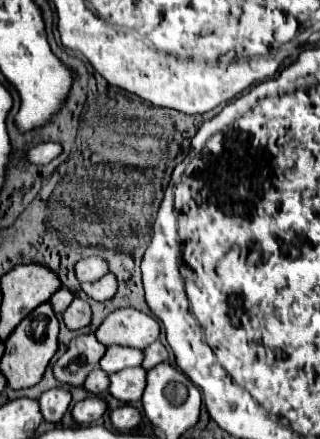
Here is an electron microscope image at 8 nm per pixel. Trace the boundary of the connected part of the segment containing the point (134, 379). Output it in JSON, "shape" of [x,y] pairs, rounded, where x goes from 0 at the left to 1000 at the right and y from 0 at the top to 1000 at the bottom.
{"shape":[[[447,836],[384,841],[347,854],[347,900],[384,918],[428,918],[447,904],[447,886],[459,882],[459,845]]]}

